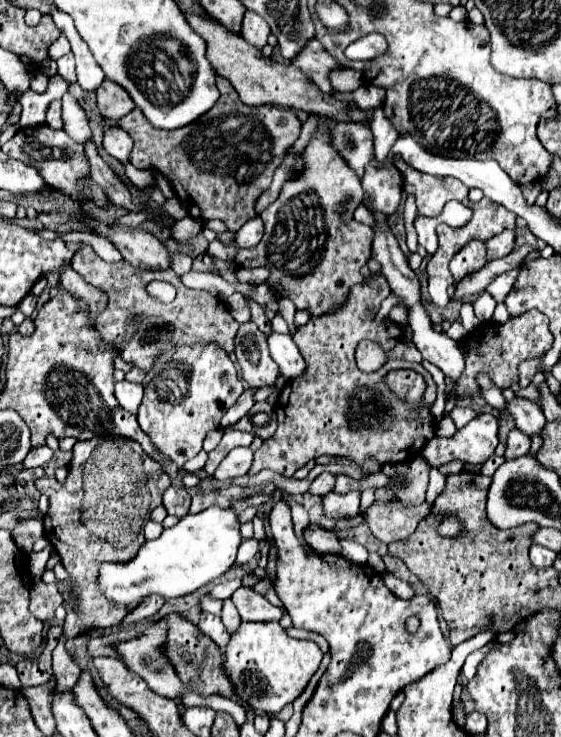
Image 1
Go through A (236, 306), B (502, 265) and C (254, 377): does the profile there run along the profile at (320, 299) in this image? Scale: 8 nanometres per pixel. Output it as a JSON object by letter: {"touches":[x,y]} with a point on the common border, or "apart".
{"A":"apart","B":"apart","C":"apart"}

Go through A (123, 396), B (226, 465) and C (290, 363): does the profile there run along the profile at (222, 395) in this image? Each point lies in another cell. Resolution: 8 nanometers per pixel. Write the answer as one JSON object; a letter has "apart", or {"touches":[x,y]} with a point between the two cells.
{"A":{"touches":[141,398]},"B":"apart","C":"apart"}

